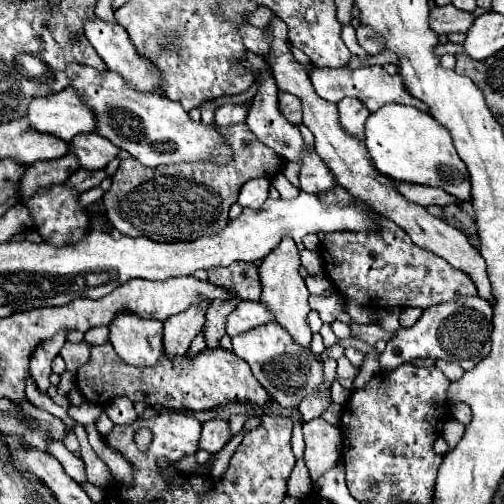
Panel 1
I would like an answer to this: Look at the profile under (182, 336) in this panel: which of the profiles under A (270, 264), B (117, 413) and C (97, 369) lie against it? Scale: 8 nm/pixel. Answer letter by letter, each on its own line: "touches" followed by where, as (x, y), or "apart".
A: apart
B: apart
C: touches (174, 358)

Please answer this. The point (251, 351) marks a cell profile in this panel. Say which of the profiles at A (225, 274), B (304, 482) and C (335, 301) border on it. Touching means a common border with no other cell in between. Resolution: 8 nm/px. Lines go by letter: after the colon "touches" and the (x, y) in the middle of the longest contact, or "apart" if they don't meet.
A: apart
B: apart
C: apart

